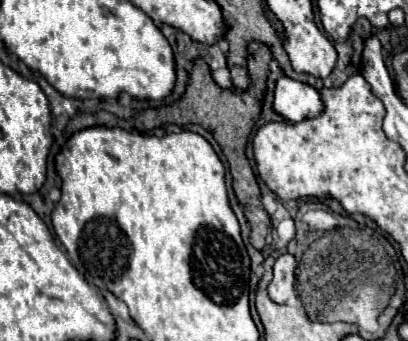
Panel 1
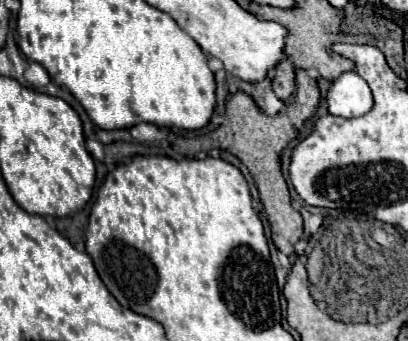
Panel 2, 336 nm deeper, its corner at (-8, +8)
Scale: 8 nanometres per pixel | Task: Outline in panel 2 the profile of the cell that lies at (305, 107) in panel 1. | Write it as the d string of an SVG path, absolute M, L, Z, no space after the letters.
M344 72L330 84L326 106L334 116L358 118L372 108L372 94L368 84L356 72Z

